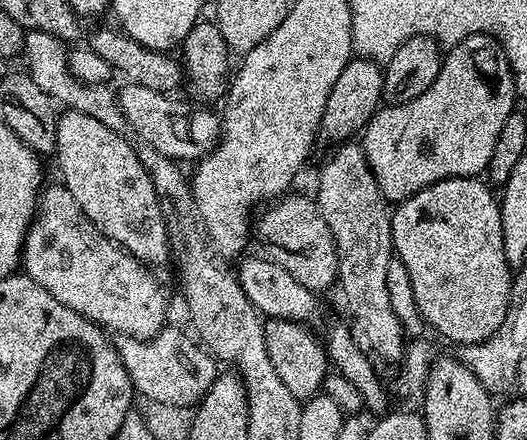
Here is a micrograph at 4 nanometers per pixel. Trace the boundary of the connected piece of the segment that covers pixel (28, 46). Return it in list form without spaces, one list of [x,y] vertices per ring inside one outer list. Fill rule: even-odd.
[[[30,31],[23,38],[22,56],[27,57],[25,71],[49,95],[51,100],[67,109],[81,111],[81,115],[89,115],[97,119],[97,123],[105,123],[105,127],[119,131],[124,128],[123,116],[119,107],[116,90],[110,84],[87,84],[79,81],[67,68],[68,46],[59,38],[45,31]]]

